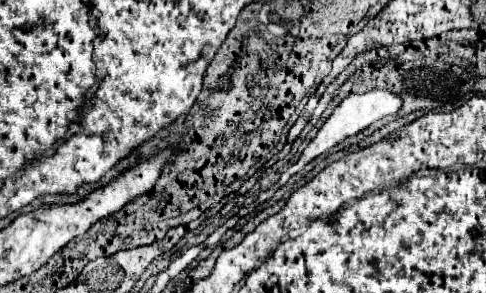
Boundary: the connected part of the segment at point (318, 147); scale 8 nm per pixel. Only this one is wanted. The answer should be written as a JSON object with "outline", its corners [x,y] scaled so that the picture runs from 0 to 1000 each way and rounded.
{"outline":[[[765,307],[765,314],[753,314],[753,321],[720,321],[720,328],[712,328],[712,334],[708,334],[691,369],[687,369],[687,382],[671,403],[671,416],[667,416],[667,423],[663,423],[663,437],[654,444],[650,471],[646,471],[646,478],[626,505],[626,519],[621,519],[617,546],[613,546],[605,567],[597,567],[597,573],[576,601],[576,614],[572,614],[572,621],[568,621],[568,628],[564,628],[556,645],[537,655],[533,679],[523,693],[529,693],[531,703],[535,689],[545,689],[556,679],[574,642],[593,621],[593,608],[597,608],[601,594],[617,587],[617,580],[621,580],[638,546],[646,546],[650,532],[658,532],[658,526],[675,519],[679,505],[687,505],[687,498],[691,498],[691,491],[700,491],[704,478],[712,478],[712,471],[720,471],[720,464],[741,457],[741,451],[745,451],[745,444],[753,444],[765,416],[782,410],[782,403],[790,403],[790,396],[815,389],[815,382],[823,375],[823,362],[827,362],[823,328],[819,328],[819,321],[811,321],[811,314],[798,314],[798,307]]]}

